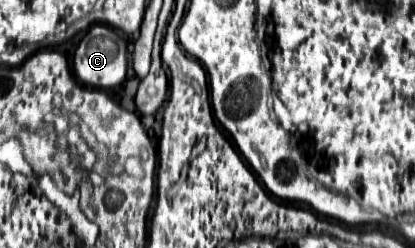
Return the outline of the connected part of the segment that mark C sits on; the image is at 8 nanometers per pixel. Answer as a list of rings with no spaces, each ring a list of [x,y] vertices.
[[[94,24],[82,38],[73,56],[72,69],[75,77],[92,88],[114,88],[124,82],[128,70],[128,50],[126,42],[106,24]]]

